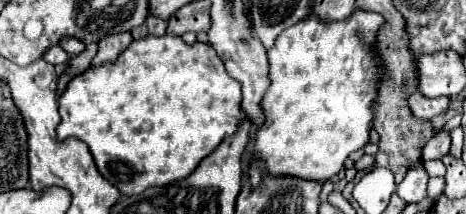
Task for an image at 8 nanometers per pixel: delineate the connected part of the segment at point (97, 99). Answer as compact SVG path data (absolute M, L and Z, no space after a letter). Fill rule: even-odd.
M173 34L159 38L145 36L133 40L115 62L97 68L89 66L67 84L65 92L59 96L61 124L57 126L57 138L83 140L101 176L117 186L121 194L133 196L149 186L165 186L187 178L223 138L235 134L241 122L239 98L239 82L227 74L221 58L211 46L201 42L189 46Z

